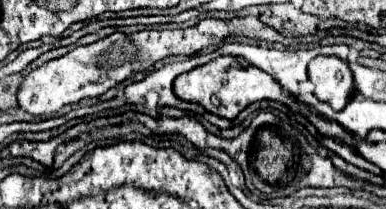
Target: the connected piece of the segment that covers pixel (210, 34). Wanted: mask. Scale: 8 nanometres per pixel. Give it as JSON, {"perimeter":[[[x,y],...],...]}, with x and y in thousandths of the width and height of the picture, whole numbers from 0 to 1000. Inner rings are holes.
{"perimeter":[[[606,81],[606,91],[528,91],[487,139],[451,148],[358,148],[342,167],[290,158],[249,206],[197,225],[181,254],[114,301],[109,321],[78,340],[47,416],[41,474],[47,502],[78,550],[130,550],[176,493],[197,493],[218,464],[254,464],[275,445],[285,416],[301,416],[337,359],[383,330],[404,292],[440,263],[503,263],[528,225],[554,225],[575,206],[596,167],[632,167],[648,187],[684,187],[699,206],[762,215],[762,177],[736,177],[705,129],[684,120],[663,81]]]}

